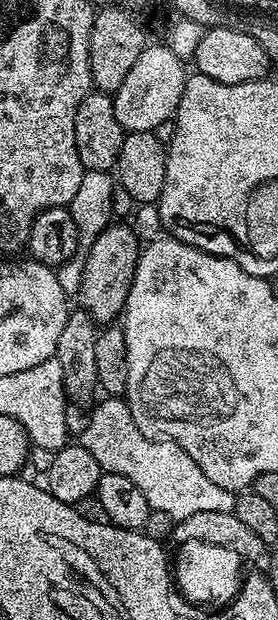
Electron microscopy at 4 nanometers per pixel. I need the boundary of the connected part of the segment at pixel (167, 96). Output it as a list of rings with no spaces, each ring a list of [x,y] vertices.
[[[157,43],[157,46],[146,46],[137,62],[133,63],[132,70],[125,75],[121,87],[112,96],[117,123],[124,132],[146,133],[154,132],[158,123],[170,120],[176,107],[179,106],[181,93],[187,78],[184,64],[179,57],[173,55],[167,46]]]

